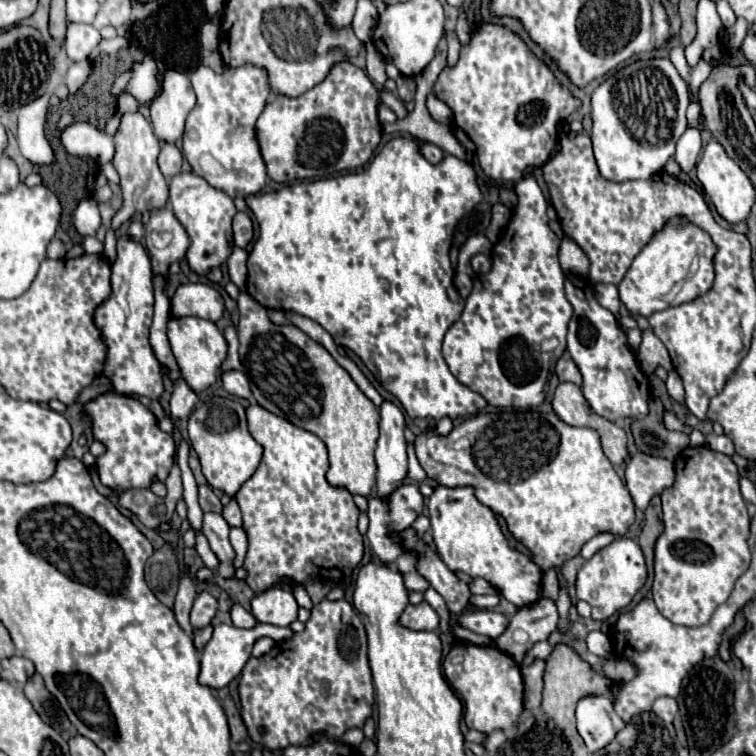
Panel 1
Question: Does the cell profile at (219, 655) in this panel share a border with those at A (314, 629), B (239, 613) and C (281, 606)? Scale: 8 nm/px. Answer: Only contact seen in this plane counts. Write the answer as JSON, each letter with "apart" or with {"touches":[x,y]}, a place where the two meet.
{"A":{"touches":[284,639]},"B":{"touches":[242,627]},"C":{"touches":[272,624]}}

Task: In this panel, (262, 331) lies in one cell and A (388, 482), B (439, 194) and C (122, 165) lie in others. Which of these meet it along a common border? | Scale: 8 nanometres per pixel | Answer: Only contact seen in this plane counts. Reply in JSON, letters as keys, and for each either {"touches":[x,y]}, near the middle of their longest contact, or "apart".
{"A":{"touches":[375,450]},"B":{"touches":[255,300]},"C":"apart"}

